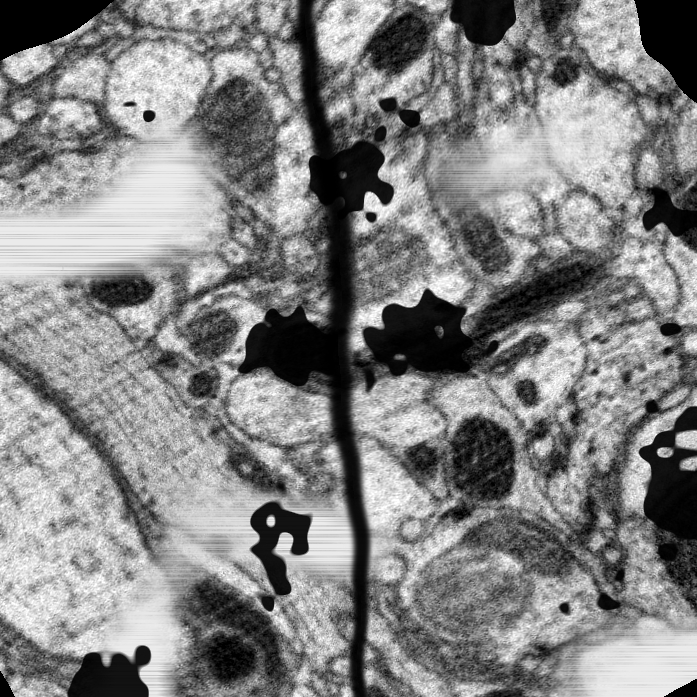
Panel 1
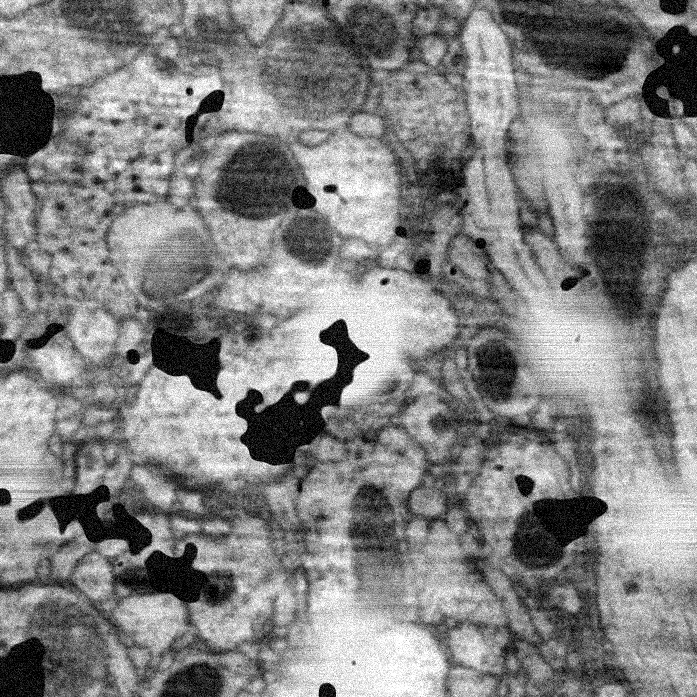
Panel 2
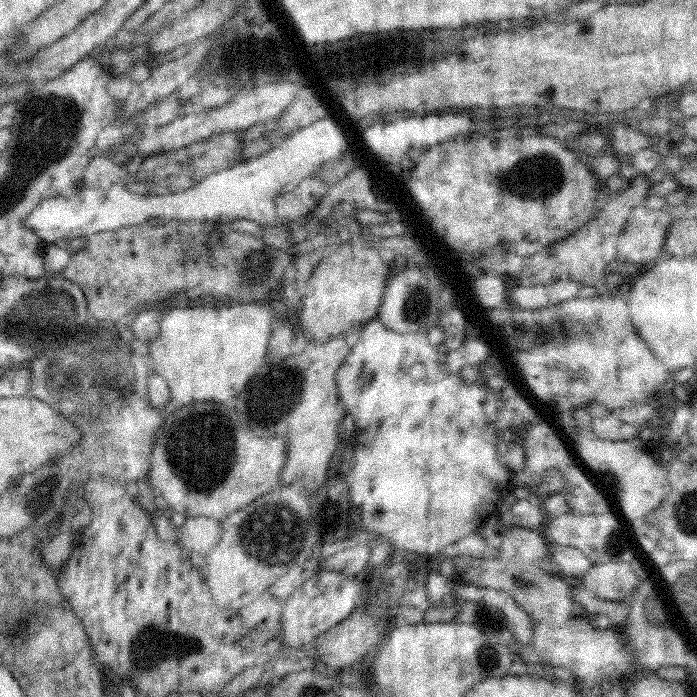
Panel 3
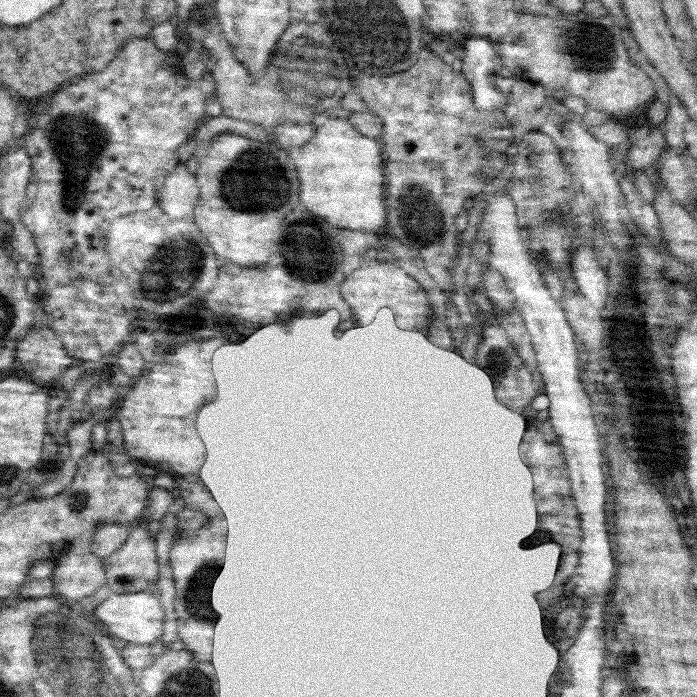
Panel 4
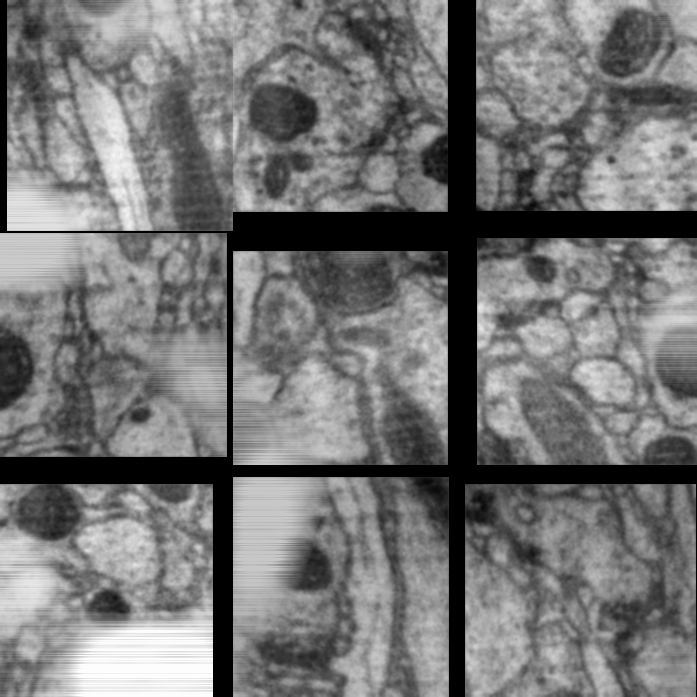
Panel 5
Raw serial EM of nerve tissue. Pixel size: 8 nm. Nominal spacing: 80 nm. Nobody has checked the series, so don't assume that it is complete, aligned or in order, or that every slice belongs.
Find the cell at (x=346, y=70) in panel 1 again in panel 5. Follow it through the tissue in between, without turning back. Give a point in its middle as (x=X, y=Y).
(x=600, y=381)

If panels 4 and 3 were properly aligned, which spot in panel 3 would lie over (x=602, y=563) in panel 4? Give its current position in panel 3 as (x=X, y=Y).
(x=551, y=113)

